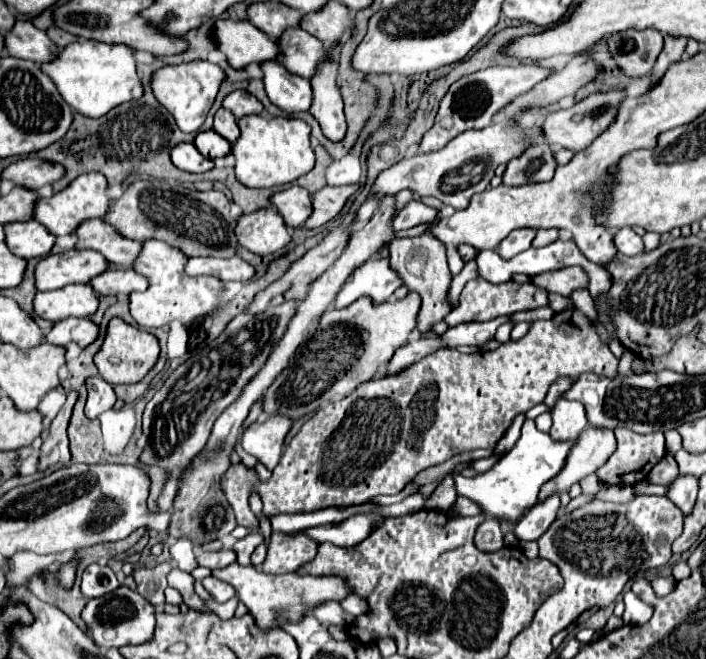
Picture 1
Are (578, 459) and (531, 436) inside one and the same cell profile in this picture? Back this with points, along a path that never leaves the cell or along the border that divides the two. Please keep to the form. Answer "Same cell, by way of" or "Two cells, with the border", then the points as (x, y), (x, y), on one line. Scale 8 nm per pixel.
Two cells, with the border (542, 486), (549, 482), (549, 479), (558, 475), (559, 471), (565, 466), (566, 458), (568, 458), (569, 451), (574, 447), (575, 441)

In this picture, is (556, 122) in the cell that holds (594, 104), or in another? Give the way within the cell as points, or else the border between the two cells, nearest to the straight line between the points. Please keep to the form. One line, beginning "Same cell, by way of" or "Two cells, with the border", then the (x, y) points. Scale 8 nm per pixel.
Same cell, by way of (568, 114)

